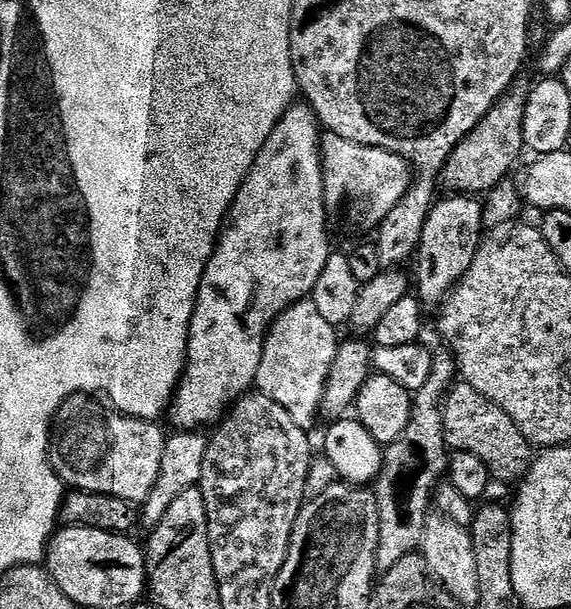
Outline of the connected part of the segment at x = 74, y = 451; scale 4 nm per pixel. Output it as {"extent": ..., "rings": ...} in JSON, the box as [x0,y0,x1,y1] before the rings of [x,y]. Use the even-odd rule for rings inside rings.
{"extent":[50,393,163,505],"rings":[[[79,393],[64,401],[64,405],[54,417],[54,426],[50,433],[50,464],[67,488],[87,491],[89,495],[120,497],[124,501],[141,505],[146,502],[148,493],[152,493],[156,477],[160,473],[163,432],[158,432],[157,422],[131,419],[129,415],[111,409],[105,402],[97,403],[94,399],[97,398]]]}

